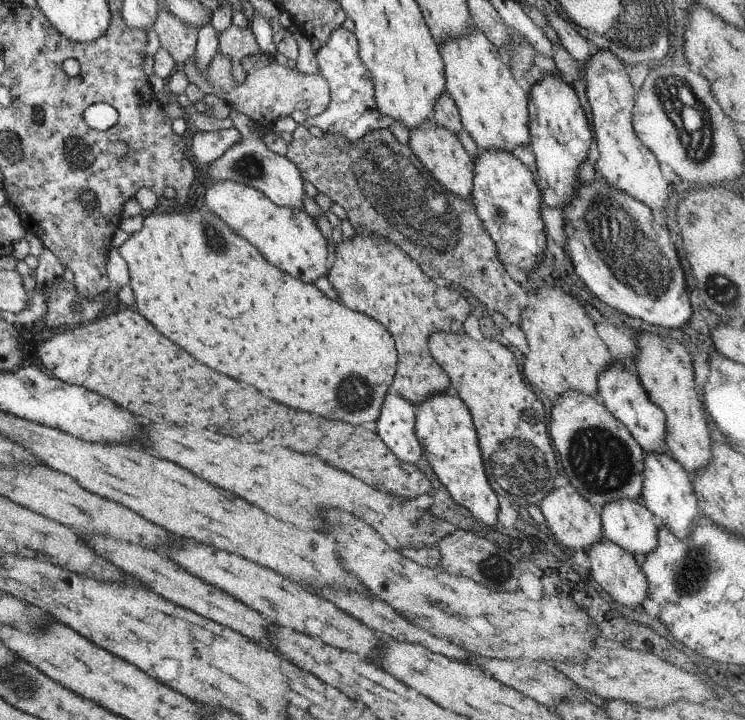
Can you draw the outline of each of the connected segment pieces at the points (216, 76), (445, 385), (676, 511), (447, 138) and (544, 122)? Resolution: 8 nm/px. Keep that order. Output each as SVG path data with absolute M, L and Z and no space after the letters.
M217 52L214 54L207 68L199 72L195 66L195 59L189 57L182 65L189 83L194 84L204 95L213 94L221 98L231 109L245 115L255 126L266 124L271 127L274 122L280 122L289 117L293 110L315 116L324 111L329 104L328 82L319 74L301 73L283 65L279 57L266 57L257 52L255 55L244 56L240 60L241 68L245 72L243 82L235 82L231 76L231 59Z
M355 233L351 239L343 238L334 247L335 260L326 274L327 280L337 292L337 299L351 310L366 314L382 324L393 337L396 350L395 374L390 384L390 392L402 396L412 405L419 404L423 399L435 393L449 389L450 380L447 373L433 360L428 351L428 338L435 331L451 330L453 333L462 331L462 322L468 314L469 304L461 296L459 290L452 291L449 287L439 288L428 277L420 266L391 241L375 233Z
M667 450L660 453L643 452L643 468L641 469L642 489L639 500L654 516L658 526L666 526L678 539L686 537L692 526L699 522L700 510L693 490L692 480L688 472L668 454Z
M430 117L418 127L408 130L408 145L425 170L429 171L430 175L442 184L444 190L459 198L469 200L472 189L473 160L469 159L454 132L439 126Z
M544 73L527 93L528 144L533 151L537 170L536 187L547 207L568 206L568 200L579 186L577 167L586 160L592 133L572 85L565 83L557 73Z

